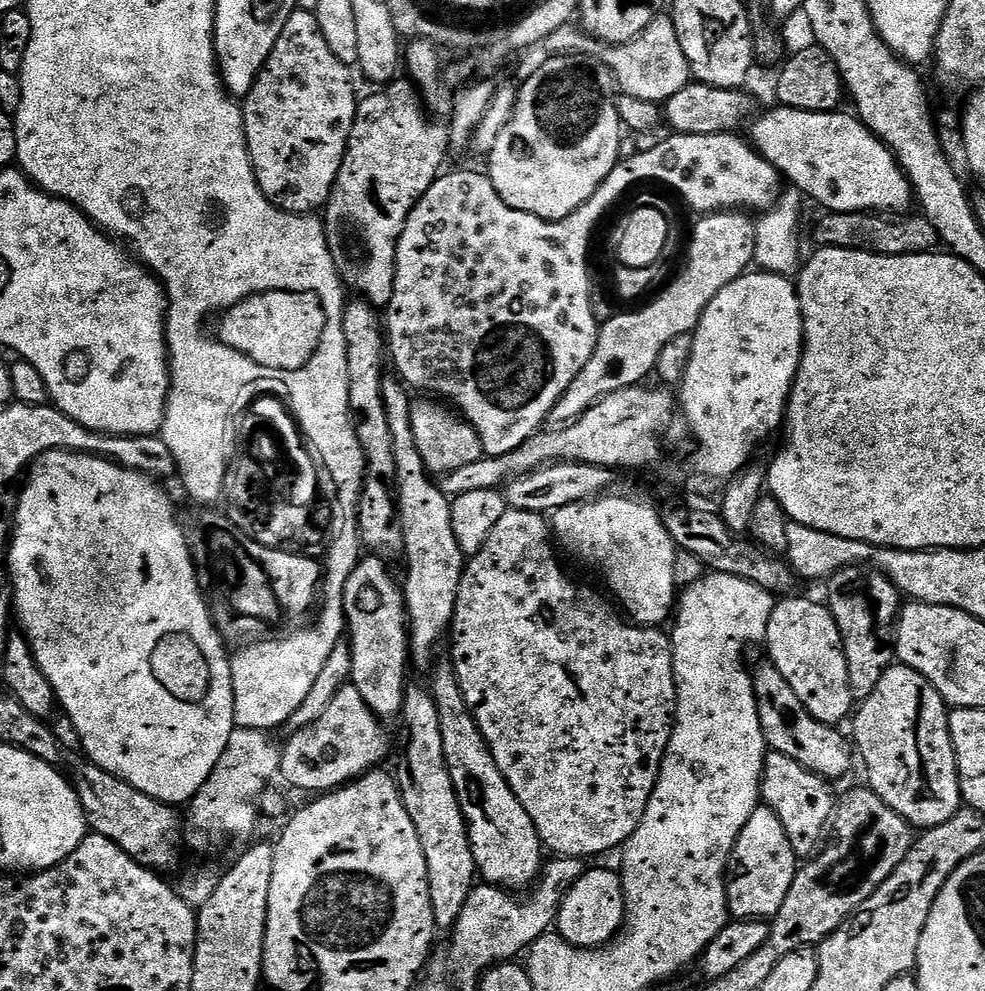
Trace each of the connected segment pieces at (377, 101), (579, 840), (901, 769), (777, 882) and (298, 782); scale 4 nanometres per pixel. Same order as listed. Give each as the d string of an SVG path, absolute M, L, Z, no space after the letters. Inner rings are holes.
M396 78L374 92L373 96L365 100L363 97L356 105L356 117L350 130L346 154L325 204L322 219L328 249L345 287L351 291L353 289L374 306L386 306L393 296L397 242L414 206L440 175L440 166L447 152L450 152L450 145L448 128L428 120L420 105L421 93L411 79Z
M509 508L508 511L502 514L502 518L498 518L498 526L494 526L494 530L490 530L490 538L486 538L482 550L478 550L478 554L467 561L464 577L460 579L460 589L458 590L458 598L456 599L456 613L452 615L450 640L452 636L453 662L451 661L451 663L454 665L456 681L460 683L460 689L464 695L466 706L472 711L472 716L476 719L476 724L480 727L480 733L484 736L485 742L488 743L488 749L494 758L494 762L498 766L498 770L506 778L506 782L512 788L512 793L518 798L518 802L522 802L526 814L530 814L530 818L536 827L536 832L540 836L541 845L543 845L547 851L549 848L552 854L560 858L566 856L589 858L588 856L600 856L603 852L610 851L611 848L619 849L627 842L630 838L630 834L634 834L634 830L638 830L638 822L646 810L646 802L650 798L650 794L656 785L656 779L660 773L660 763L664 757L668 740L672 737L672 722L676 711L676 679L674 678L674 666L672 665L672 642L669 633L661 630L659 627L641 626L635 622L629 622L627 619L624 619L625 621L619 620L619 618L616 617L617 609L615 607L612 609L594 589L579 588L579 586L564 573L563 566L552 557L552 544L548 541L548 532L550 536L550 524L549 521L547 524L544 520L547 519L539 512L527 512L526 510Z
M892 664L875 684L873 694L861 701L852 718L852 740L866 768L867 787L916 830L928 831L948 822L963 805L956 751L949 732L949 715L948 705L926 678L910 667Z
M767 806L756 808L746 821L746 826L742 826L742 834L738 834L738 842L734 842L734 850L728 859L724 889L729 917L771 921L778 910L782 910L786 894L790 894L797 867L796 851L790 846L790 838L778 814L774 814L774 810Z
M351 682L334 694L330 706L310 726L295 729L280 753L280 776L292 788L311 794L333 791L375 769L388 756L388 732Z

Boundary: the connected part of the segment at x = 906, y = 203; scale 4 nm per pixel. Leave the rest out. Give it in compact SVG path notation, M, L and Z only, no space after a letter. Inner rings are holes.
M776 106L773 112L768 112L765 116L757 115L755 119L751 121L752 124L752 136L750 135L750 143L757 152L762 154L762 158L766 158L766 162L770 162L780 171L781 177L789 185L797 187L805 197L810 201L817 200L822 207L826 208L829 213L833 212L862 212L862 213L875 213L875 214L892 214L890 212L900 212L896 214L904 214L909 211L908 207L913 207L914 193L912 190L912 184L908 181L907 176L904 175L904 169L900 167L900 161L893 156L888 145L884 141L879 140L877 136L870 131L870 129L864 125L855 115L849 114L847 116L844 110L837 110L835 112L803 112L797 108L785 108L783 106Z

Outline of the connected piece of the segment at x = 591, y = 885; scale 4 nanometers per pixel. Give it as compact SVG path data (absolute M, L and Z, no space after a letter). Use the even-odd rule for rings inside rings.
M589 867L564 894L555 931L576 948L599 948L619 933L624 923L624 891L619 875L608 868Z

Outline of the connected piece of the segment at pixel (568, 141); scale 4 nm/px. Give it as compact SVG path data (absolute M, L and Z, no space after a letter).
M549 56L544 62L545 64L524 85L519 86L512 117L509 118L508 124L502 128L491 152L486 156L486 161L488 161L486 175L492 181L494 190L498 190L502 202L506 202L506 206L510 206L514 210L522 210L526 214L534 214L543 220L561 220L574 214L574 210L581 208L594 194L596 187L610 174L610 170L614 170L614 166L621 161L622 125L616 105L618 87L611 69L607 68L601 60L594 60L588 56Z

